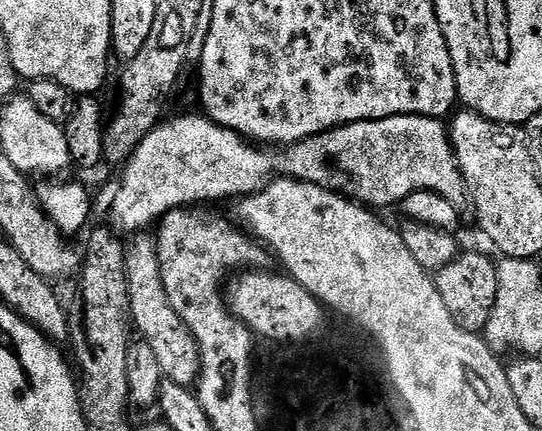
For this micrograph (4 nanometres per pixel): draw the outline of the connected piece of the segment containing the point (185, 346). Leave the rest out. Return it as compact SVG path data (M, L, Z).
M149 233L132 236L133 244L128 244L125 253L126 281L129 286L129 315L136 334L151 347L159 363L162 376L174 387L192 388L201 373L201 353L197 350L197 338L187 329L187 325L175 313L167 301L163 289L161 270L157 261L157 244Z

